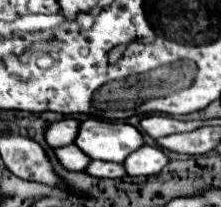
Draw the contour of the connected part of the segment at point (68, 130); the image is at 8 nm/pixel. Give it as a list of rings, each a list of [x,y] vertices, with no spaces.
[[[67,117],[63,121],[51,123],[47,127],[47,131],[45,131],[45,139],[47,139],[47,143],[53,149],[71,145],[71,143],[75,143],[75,137],[79,133],[79,125],[81,125],[81,121],[79,119],[73,119],[73,117]]]

